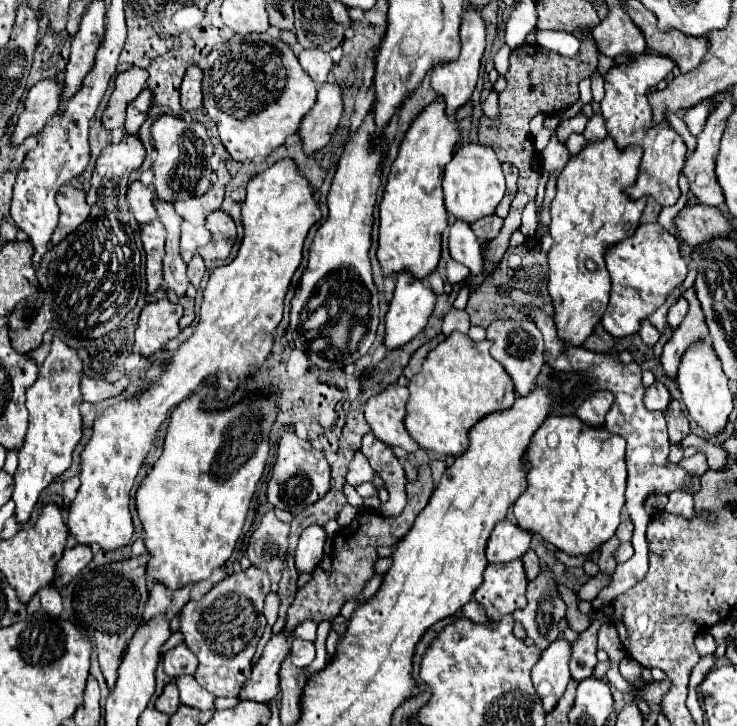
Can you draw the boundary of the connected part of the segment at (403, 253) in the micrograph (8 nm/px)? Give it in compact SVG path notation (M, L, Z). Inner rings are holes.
M431 102L411 124L405 134L399 156L391 166L383 200L379 204L379 250L383 274L401 272L409 268L415 276L429 276L441 254L441 232L447 226L447 212L443 208L443 168L451 162L455 146L461 138L459 126L445 112L445 102Z

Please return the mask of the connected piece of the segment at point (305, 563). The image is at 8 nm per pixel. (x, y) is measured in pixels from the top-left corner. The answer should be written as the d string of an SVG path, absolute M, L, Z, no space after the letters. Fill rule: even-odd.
M313 524L303 530L299 536L299 546L295 554L295 564L299 572L311 572L323 560L323 546L327 540L327 532L321 524Z

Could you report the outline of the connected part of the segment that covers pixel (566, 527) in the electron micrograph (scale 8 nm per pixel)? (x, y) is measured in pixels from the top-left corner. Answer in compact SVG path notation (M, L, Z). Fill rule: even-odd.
M549 416L535 432L527 460L531 462L531 470L527 474L527 490L513 504L515 518L521 528L541 534L543 540L573 556L589 556L599 548L599 544L615 536L615 530L621 522L621 508L625 506L627 482L625 440L621 436L609 434L603 426L589 426L577 416Z

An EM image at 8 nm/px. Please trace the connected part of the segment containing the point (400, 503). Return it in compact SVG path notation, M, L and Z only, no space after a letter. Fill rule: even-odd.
M372 432L362 438L360 450L367 456L371 468L375 468L375 472L383 478L389 490L389 502L379 508L381 516L399 516L407 504L407 480L401 462L391 452L391 448L378 440Z

